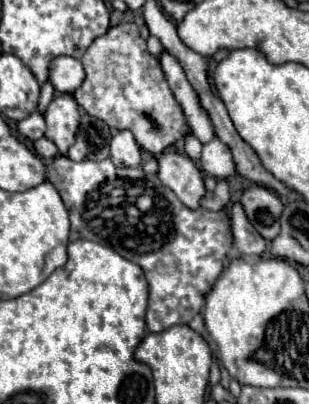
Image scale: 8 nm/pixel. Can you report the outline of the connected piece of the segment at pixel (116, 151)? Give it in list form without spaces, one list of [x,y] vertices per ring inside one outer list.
[[[118,131],[112,137],[110,157],[116,167],[138,167],[140,165],[140,147],[130,131]]]

